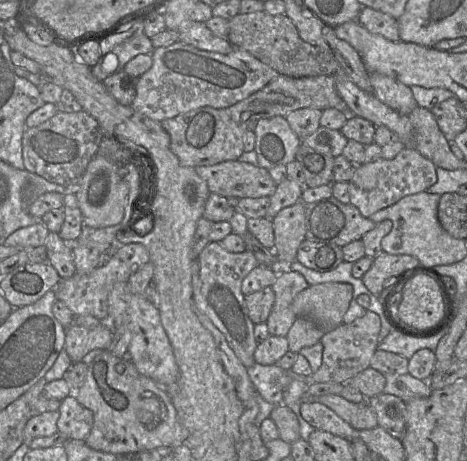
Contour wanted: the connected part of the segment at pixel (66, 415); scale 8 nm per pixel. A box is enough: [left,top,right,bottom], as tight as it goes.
[57,396,93,440]

